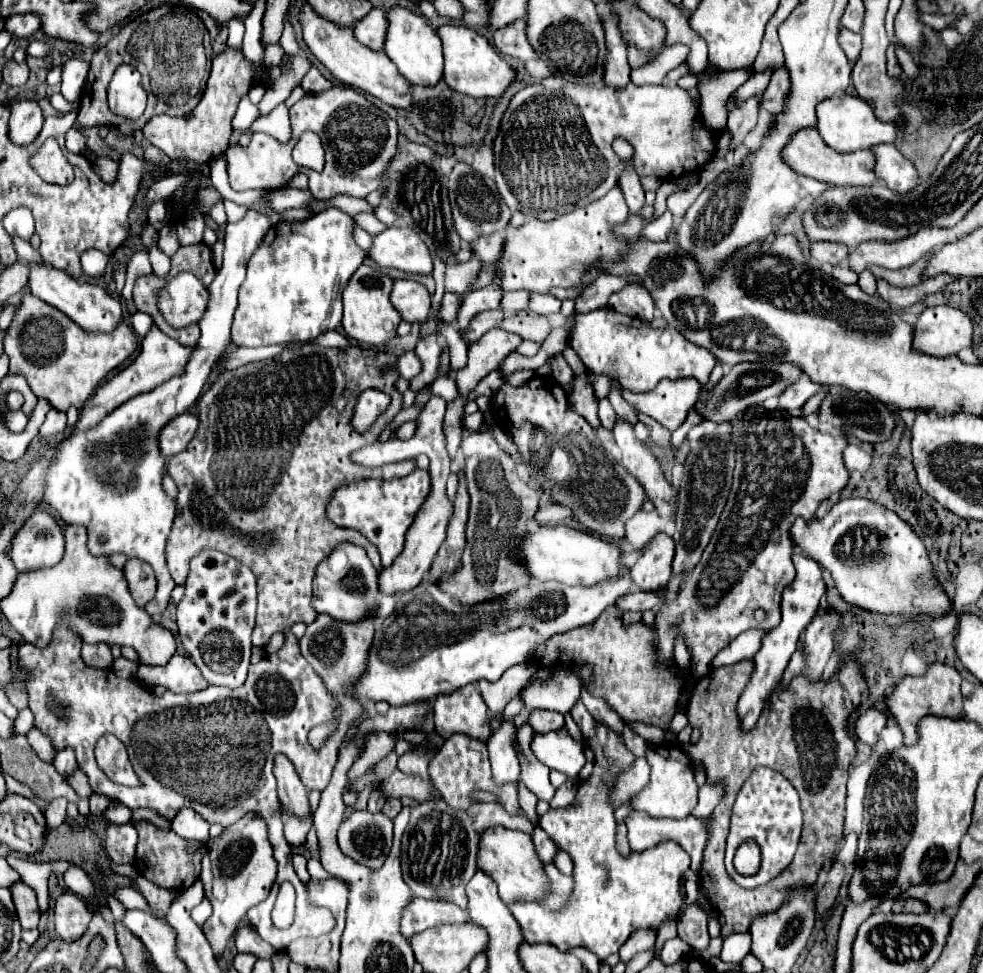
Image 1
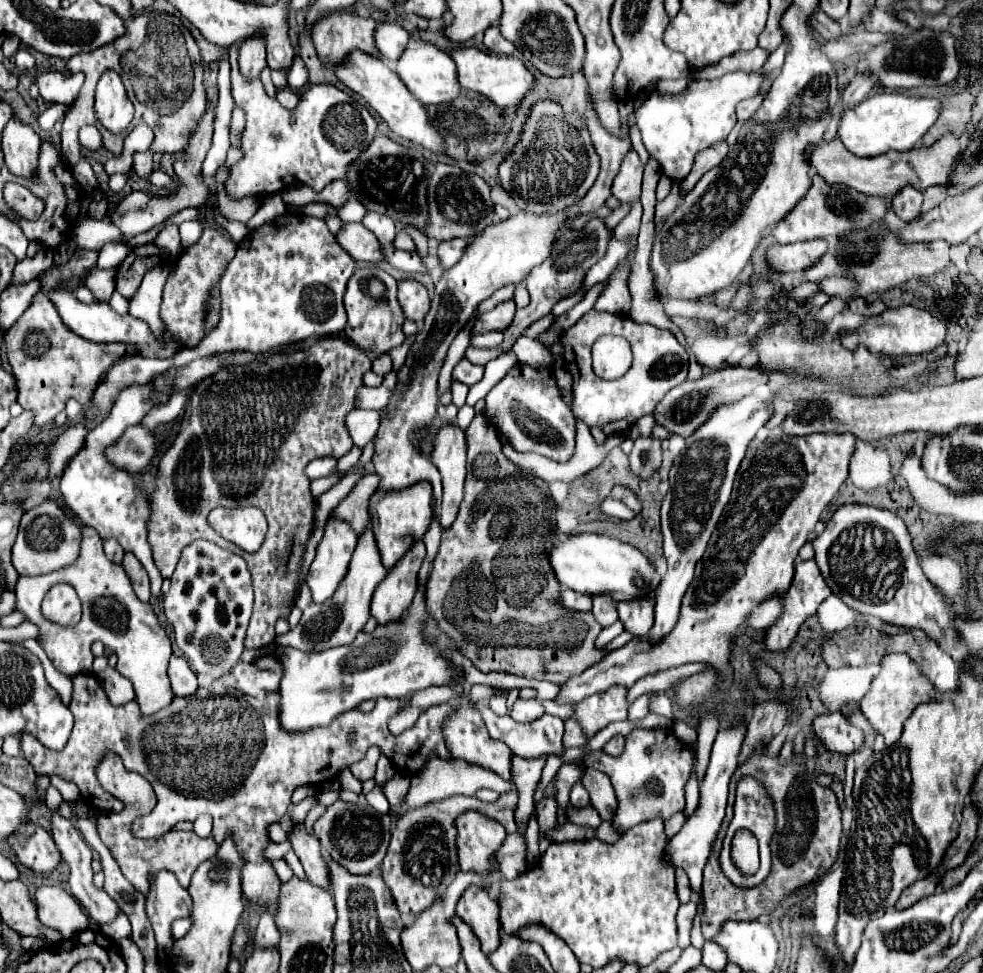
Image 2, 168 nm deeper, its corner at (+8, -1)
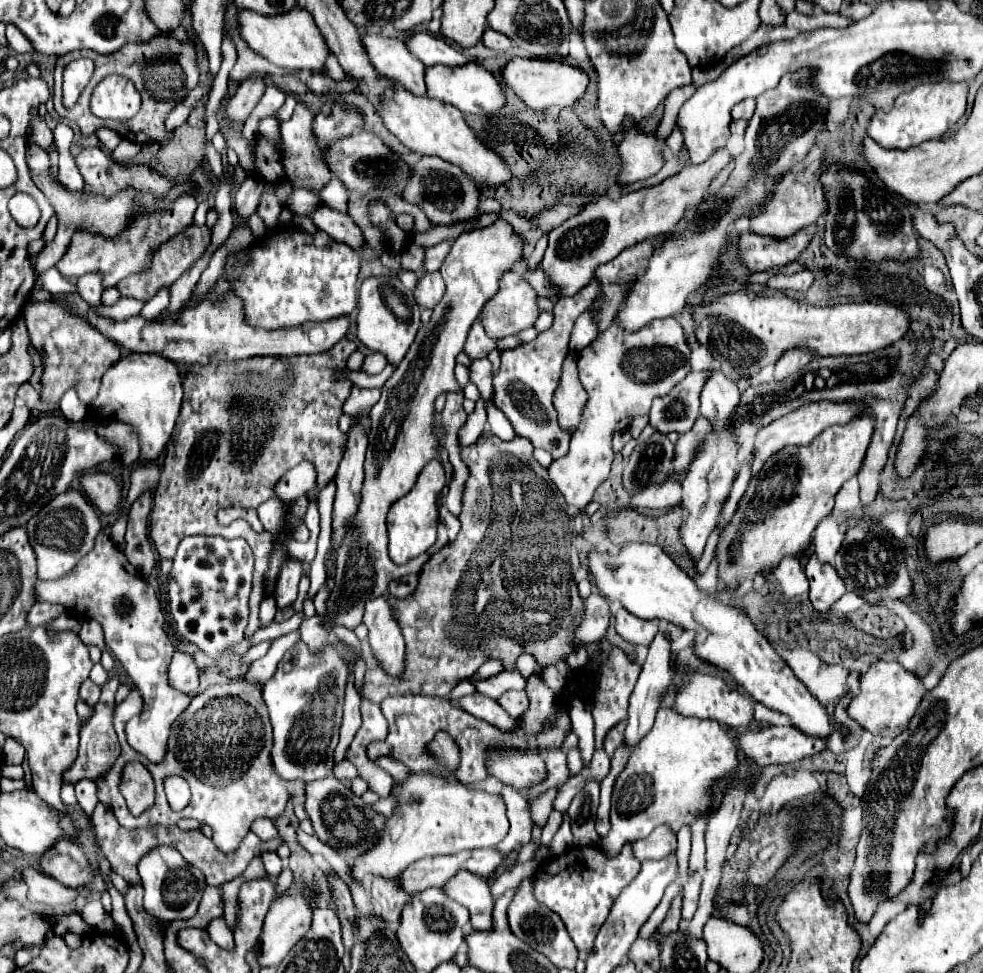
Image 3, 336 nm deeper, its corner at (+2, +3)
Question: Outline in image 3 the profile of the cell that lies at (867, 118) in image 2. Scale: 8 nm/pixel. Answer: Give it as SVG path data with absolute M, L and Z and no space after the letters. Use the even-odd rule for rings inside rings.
M931 83L917 85L909 93L901 93L889 111L877 109L867 125L867 135L885 149L909 149L929 139L939 139L965 113L967 83Z

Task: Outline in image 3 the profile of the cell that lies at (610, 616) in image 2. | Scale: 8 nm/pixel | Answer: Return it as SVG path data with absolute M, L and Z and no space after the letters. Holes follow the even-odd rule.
M597 593L589 595L585 599L583 623L575 631L575 641L577 643L589 643L589 641L603 639L607 633L607 627L609 627L609 619L611 619L609 603Z

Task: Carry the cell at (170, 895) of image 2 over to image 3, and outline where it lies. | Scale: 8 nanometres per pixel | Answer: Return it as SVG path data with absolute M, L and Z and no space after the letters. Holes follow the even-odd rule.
M161 845L159 849L153 849L151 853L147 853L139 861L139 875L145 889L145 911L151 917L169 923L175 919L187 919L195 915L205 889L205 881L203 881L203 875L199 875L199 869L183 861L177 849Z

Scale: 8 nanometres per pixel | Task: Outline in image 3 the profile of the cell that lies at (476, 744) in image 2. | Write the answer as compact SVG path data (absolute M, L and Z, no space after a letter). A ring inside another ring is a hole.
M491 747L485 751L489 775L521 791L545 777L543 755L517 747Z

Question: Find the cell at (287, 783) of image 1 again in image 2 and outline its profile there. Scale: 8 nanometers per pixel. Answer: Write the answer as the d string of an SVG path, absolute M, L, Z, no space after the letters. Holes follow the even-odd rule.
M295 827L291 831L289 839L291 839L295 855L299 857L301 865L305 869L307 881L317 887L329 889L329 863L323 857L321 843L317 841L317 837L307 835L303 827Z

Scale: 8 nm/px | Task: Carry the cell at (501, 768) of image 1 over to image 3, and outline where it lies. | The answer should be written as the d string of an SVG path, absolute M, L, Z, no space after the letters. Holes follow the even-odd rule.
M503 785L501 787L501 797L505 801L505 807L507 807L507 817L509 817L509 833L505 835L505 839L497 845L497 849L507 855L511 849L515 849L517 845L527 845L529 839L531 839L531 827L533 827L533 821L531 821L531 809L529 809L529 803L527 799L511 789L509 785Z

